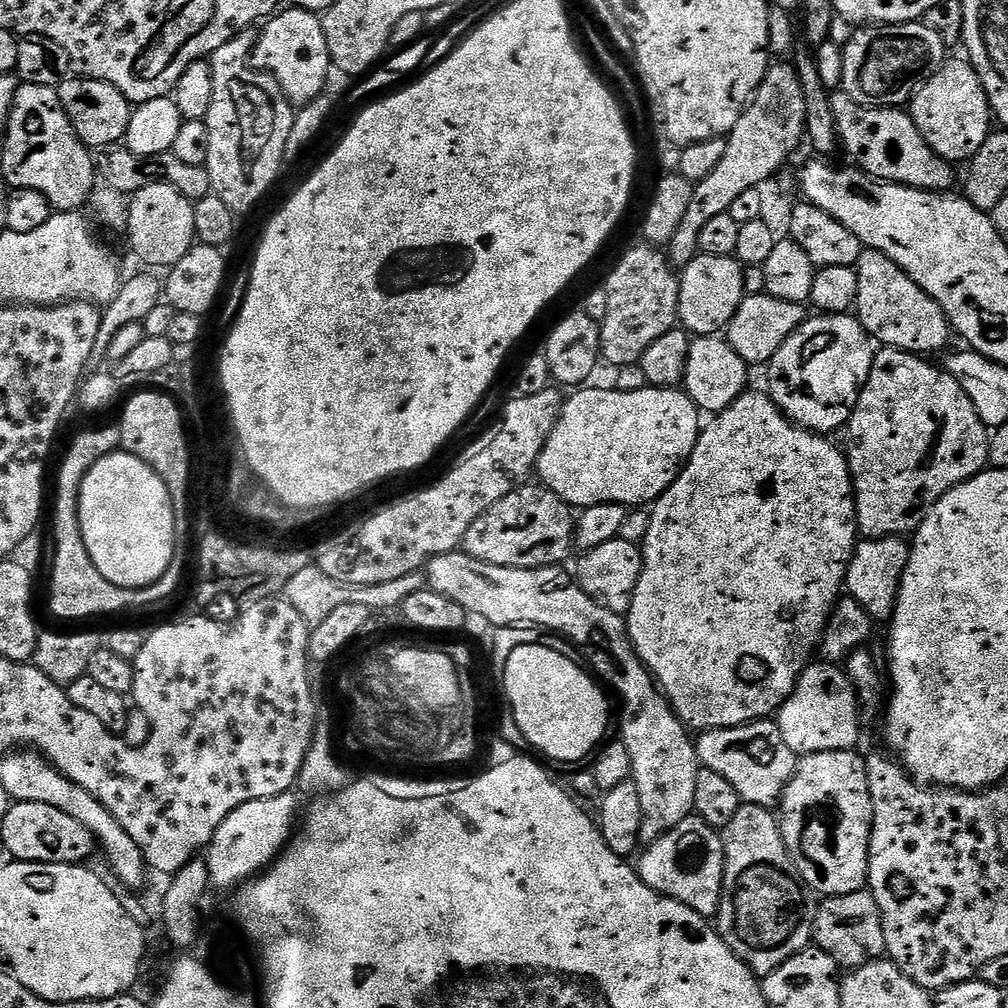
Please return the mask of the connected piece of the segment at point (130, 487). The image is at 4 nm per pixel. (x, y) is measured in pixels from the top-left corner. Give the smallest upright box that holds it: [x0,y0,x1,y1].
[80,450,178,590]

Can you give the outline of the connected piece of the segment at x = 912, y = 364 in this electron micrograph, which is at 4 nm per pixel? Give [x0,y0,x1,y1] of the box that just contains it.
[842,347,990,540]

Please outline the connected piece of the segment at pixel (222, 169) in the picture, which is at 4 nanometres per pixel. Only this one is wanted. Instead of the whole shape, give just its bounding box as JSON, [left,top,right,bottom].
[203,31,294,214]

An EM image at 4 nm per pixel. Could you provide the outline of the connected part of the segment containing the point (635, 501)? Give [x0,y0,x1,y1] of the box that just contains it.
[536,386,702,509]

